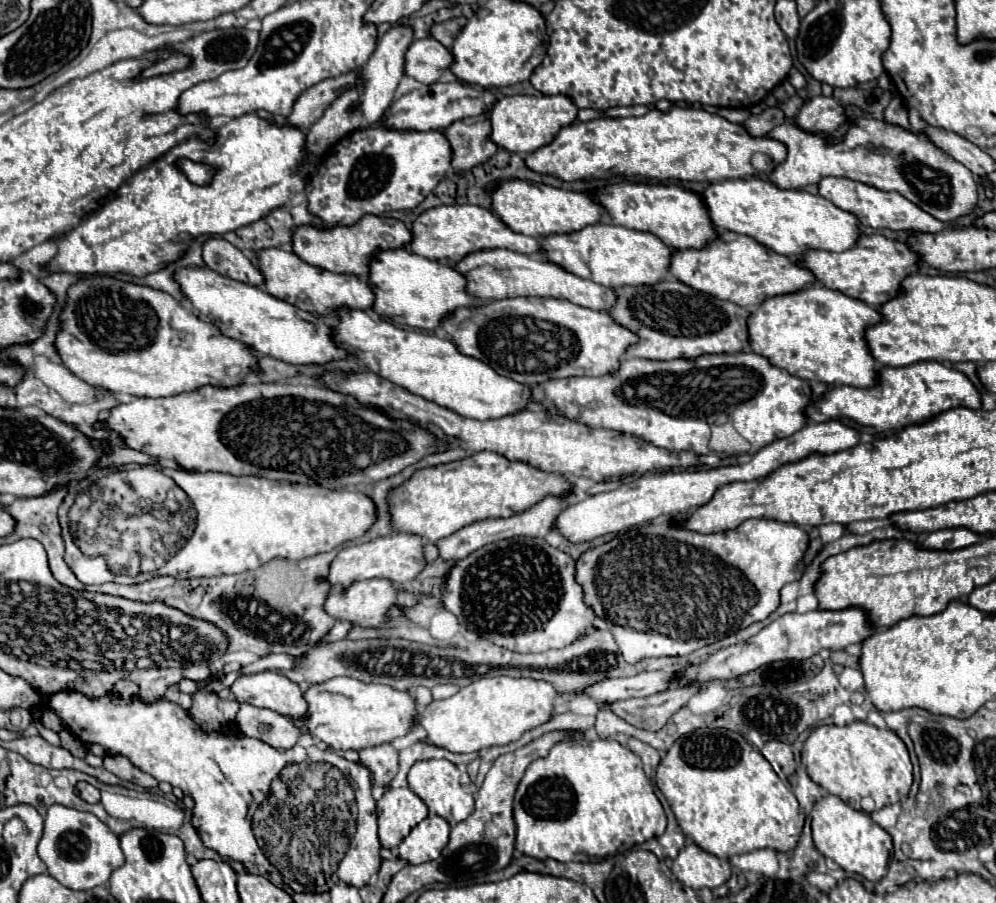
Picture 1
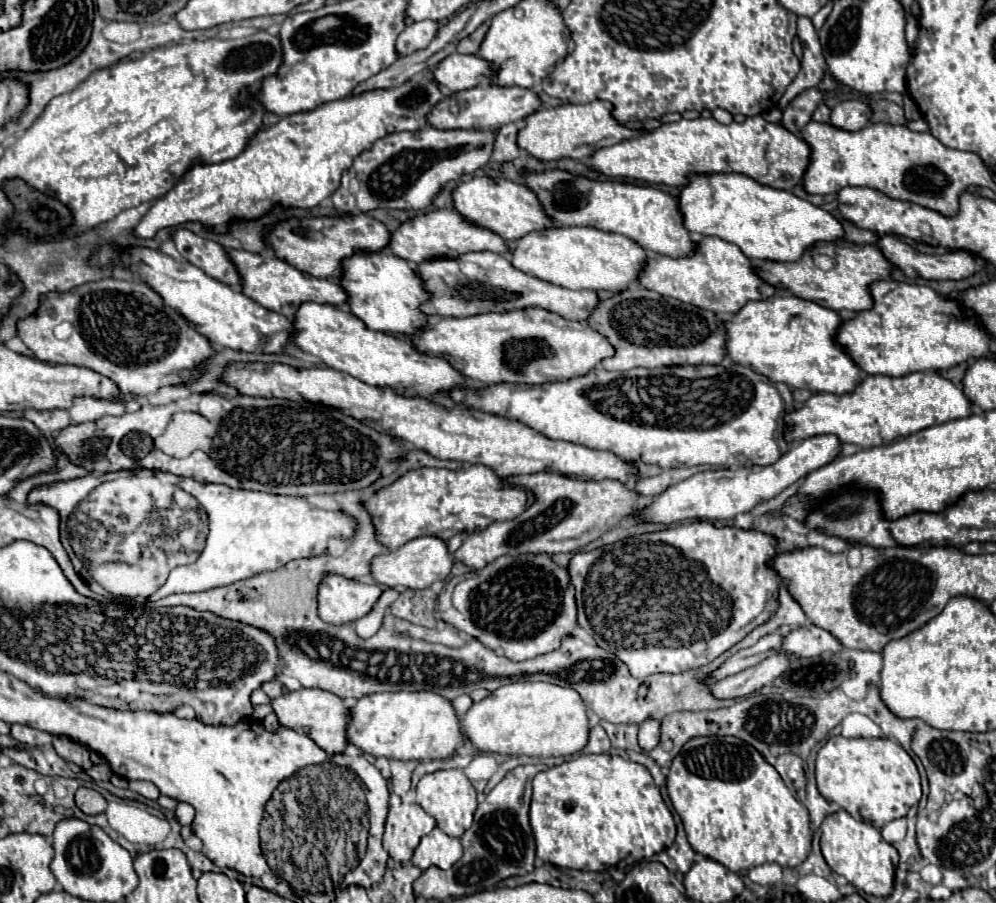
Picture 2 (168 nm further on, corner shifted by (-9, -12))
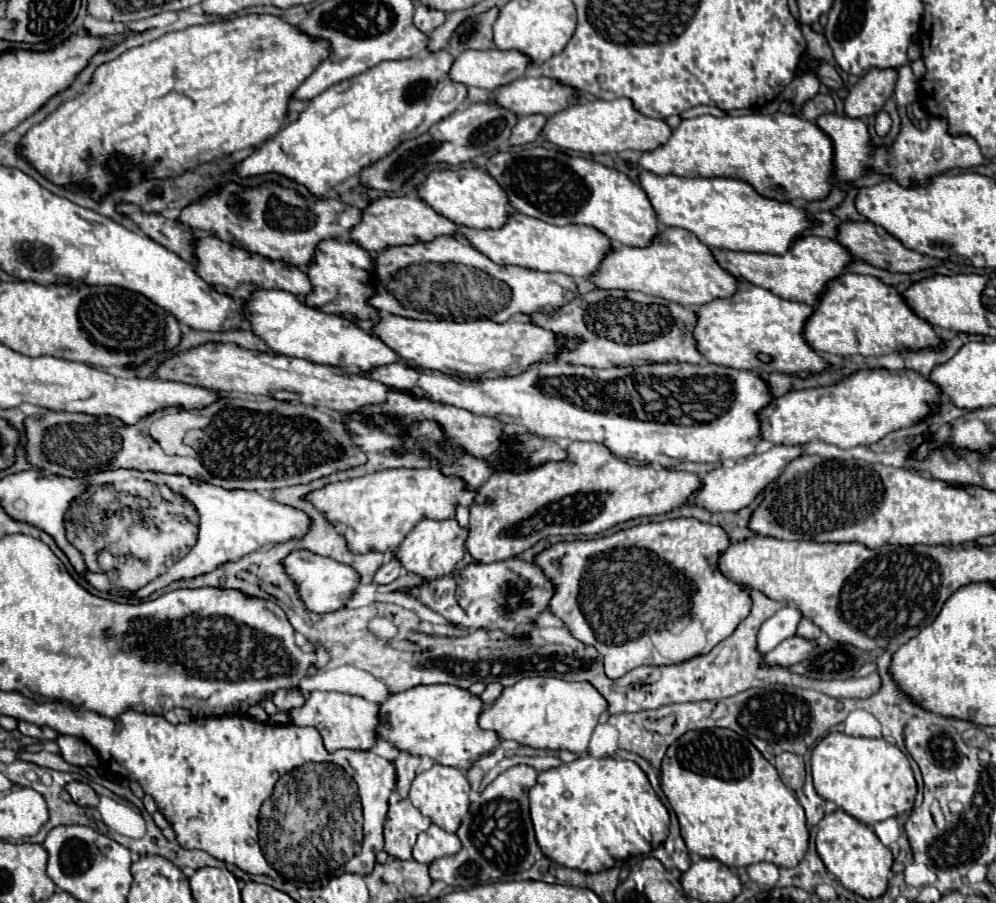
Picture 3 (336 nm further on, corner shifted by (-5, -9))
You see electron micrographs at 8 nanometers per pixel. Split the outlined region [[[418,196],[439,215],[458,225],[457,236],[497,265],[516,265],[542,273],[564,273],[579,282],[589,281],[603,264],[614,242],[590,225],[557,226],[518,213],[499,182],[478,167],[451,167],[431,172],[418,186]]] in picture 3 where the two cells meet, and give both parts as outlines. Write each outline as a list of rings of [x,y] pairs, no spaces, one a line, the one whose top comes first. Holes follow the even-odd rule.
[[[451,167],[431,172],[418,186],[418,196],[439,215],[470,229],[501,229],[515,212],[509,197],[488,171],[478,167]]]
[[[516,211],[511,213],[509,221],[501,229],[480,230],[458,226],[457,236],[467,240],[497,265],[516,265],[542,273],[564,273],[579,282],[582,282],[581,279],[589,281],[614,247],[614,242],[605,233],[590,225],[557,226]]]

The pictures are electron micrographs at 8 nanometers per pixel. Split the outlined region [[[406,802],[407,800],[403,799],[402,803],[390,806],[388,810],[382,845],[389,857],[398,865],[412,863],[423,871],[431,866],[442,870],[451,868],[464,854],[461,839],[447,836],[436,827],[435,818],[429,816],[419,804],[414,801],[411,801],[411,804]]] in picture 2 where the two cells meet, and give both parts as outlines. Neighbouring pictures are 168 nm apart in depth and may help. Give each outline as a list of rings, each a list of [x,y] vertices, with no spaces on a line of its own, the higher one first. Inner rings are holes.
[[[403,799],[402,803],[390,806],[382,840],[383,848],[398,865],[410,863],[422,836],[436,827],[435,818],[429,816],[419,804],[406,802]]]
[[[435,827],[429,834],[422,836],[410,863],[423,871],[431,866],[447,870],[458,862],[463,854],[460,838],[447,836],[440,828]]]

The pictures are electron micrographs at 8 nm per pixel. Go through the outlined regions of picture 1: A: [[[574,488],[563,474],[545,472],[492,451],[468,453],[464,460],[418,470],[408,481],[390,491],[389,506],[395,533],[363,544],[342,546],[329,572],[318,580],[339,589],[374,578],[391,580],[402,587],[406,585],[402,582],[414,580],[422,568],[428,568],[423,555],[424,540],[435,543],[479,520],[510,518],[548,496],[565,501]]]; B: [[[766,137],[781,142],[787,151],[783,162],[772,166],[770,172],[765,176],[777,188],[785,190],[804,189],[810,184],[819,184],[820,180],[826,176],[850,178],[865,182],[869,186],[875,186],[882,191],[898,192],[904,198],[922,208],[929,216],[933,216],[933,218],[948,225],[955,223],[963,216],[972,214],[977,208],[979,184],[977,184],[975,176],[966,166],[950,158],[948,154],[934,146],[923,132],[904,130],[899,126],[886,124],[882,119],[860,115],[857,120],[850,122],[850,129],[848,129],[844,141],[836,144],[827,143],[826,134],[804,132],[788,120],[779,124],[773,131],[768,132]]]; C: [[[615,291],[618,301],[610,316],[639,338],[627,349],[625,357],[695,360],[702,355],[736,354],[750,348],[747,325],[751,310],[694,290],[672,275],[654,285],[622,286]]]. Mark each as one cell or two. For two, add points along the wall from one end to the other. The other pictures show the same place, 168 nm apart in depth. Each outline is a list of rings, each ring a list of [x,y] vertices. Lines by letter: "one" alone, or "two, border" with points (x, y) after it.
A: two, border (395, 532), (415, 533), (423, 540)
B: one
C: one

